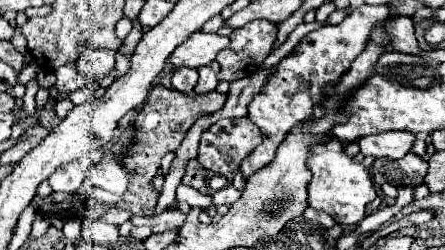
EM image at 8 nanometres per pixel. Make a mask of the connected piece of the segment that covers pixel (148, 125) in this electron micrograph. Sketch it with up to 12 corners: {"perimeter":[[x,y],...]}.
{"perimeter":[[157,83],[119,165],[129,177],[117,205],[155,211],[161,157],[227,95],[183,95]]}

